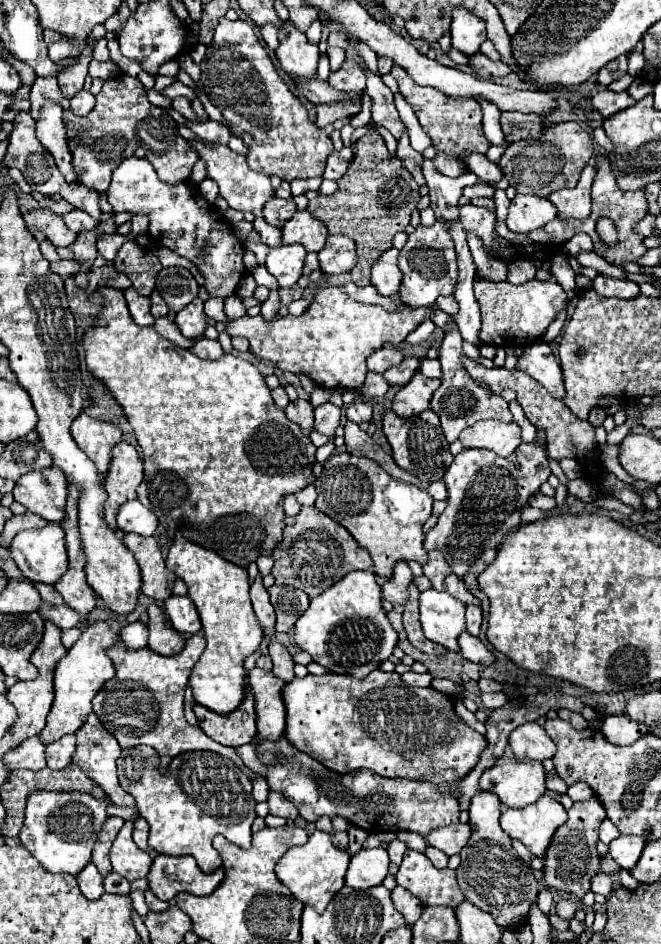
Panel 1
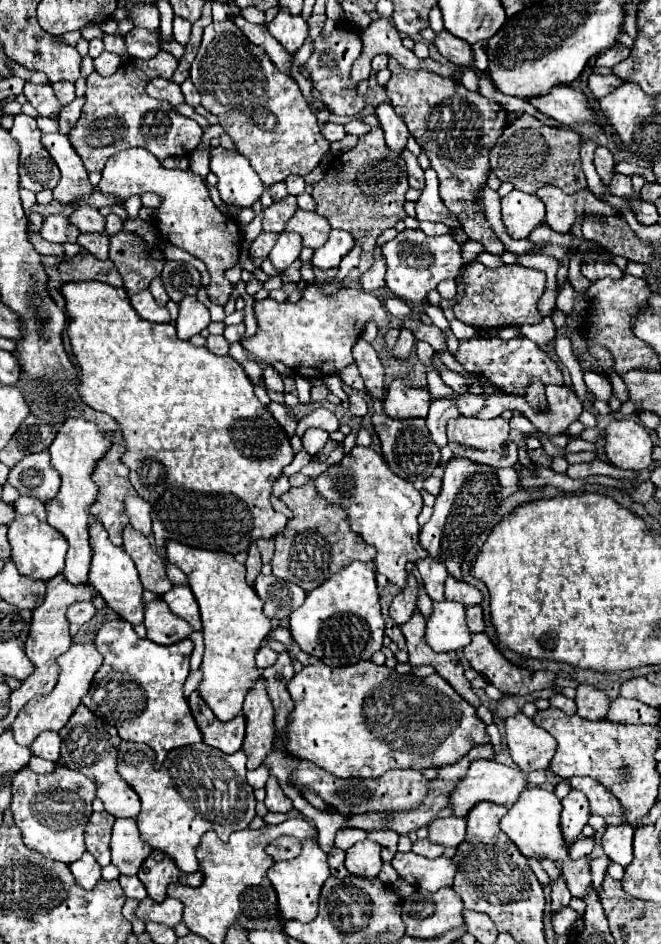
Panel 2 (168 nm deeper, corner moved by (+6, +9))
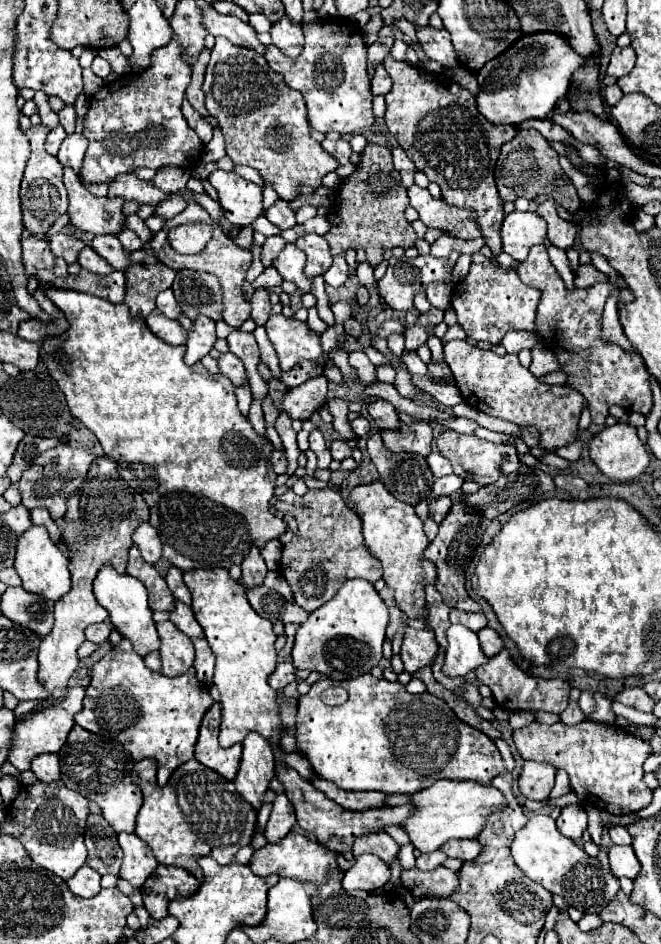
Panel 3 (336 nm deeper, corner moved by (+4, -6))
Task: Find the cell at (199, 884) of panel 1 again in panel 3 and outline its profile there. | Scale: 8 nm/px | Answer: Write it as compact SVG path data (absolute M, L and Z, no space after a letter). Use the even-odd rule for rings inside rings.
M159 864L141 888L143 906L147 908L151 918L161 920L167 916L167 904L173 898L189 896L197 890L197 886L197 880L187 870Z

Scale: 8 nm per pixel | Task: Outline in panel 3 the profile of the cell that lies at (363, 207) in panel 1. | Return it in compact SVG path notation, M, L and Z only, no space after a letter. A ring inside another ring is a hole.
M369 142L363 150L359 170L355 170L339 188L337 216L341 218L341 224L331 226L331 230L325 234L325 240L331 248L331 256L345 254L349 248L363 248L367 252L367 262L371 266L377 266L383 260L383 252L387 248L415 246L417 234L405 218L407 206L407 188L401 184L401 176L393 168L391 150Z

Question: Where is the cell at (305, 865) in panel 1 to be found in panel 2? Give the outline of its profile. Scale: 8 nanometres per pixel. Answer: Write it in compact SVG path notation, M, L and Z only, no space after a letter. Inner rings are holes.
M315 837L303 839L301 843L301 853L293 859L287 861L275 861L273 867L267 871L279 899L279 911L283 919L297 919L297 921L311 921L317 917L317 903L319 903L319 893L323 883L331 877L329 873L329 863L327 863L327 853L319 847Z

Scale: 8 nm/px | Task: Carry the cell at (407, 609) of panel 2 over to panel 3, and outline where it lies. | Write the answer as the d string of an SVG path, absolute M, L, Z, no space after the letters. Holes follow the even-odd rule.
M407 628L403 646L401 646L401 658L403 658L405 670L409 674L415 674L417 670L431 666L435 662L437 652L439 652L439 646L437 646L435 634L431 630Z

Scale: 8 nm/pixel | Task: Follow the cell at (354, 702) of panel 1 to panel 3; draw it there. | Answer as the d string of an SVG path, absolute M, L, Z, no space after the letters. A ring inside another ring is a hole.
M361 674L353 680L345 680L343 686L349 692L349 700L341 706L327 706L321 702L321 692L333 686L333 680L319 680L311 686L309 694L297 702L297 750L309 760L315 774L337 784L343 790L377 790L385 794L415 794L435 780L475 780L479 784L491 784L493 776L505 772L501 754L491 738L479 730L457 720L445 700L423 694L409 694L401 682L387 682L385 678L373 678Z

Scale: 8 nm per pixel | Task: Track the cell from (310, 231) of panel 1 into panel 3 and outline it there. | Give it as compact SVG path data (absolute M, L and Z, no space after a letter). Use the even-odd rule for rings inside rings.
M305 234L295 244L307 254L307 264L305 264L305 270L303 270L303 274L307 278L321 276L329 270L329 264L333 262L333 256L329 254L329 244L323 236Z

